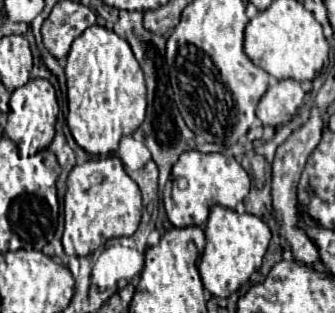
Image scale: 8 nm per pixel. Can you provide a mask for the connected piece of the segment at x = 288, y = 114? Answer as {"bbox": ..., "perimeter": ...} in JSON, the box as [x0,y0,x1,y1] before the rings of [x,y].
{"bbox":[256,80,304,126],"perimeter":[[[280,80],[262,96],[256,116],[264,126],[282,126],[298,116],[304,106],[304,90],[294,80]]]}

